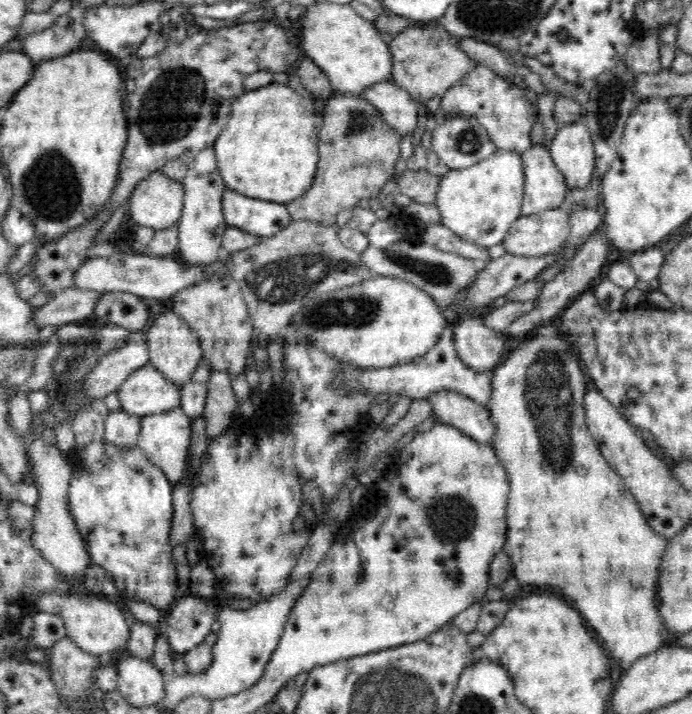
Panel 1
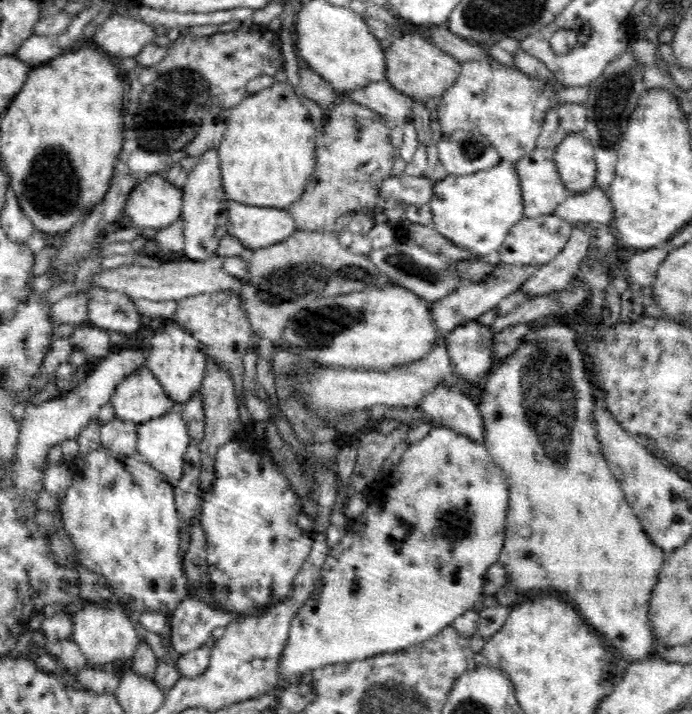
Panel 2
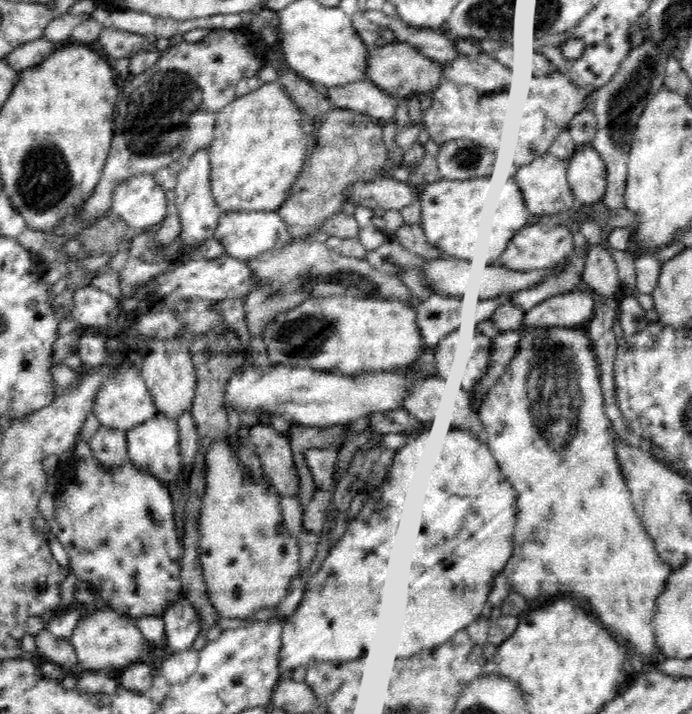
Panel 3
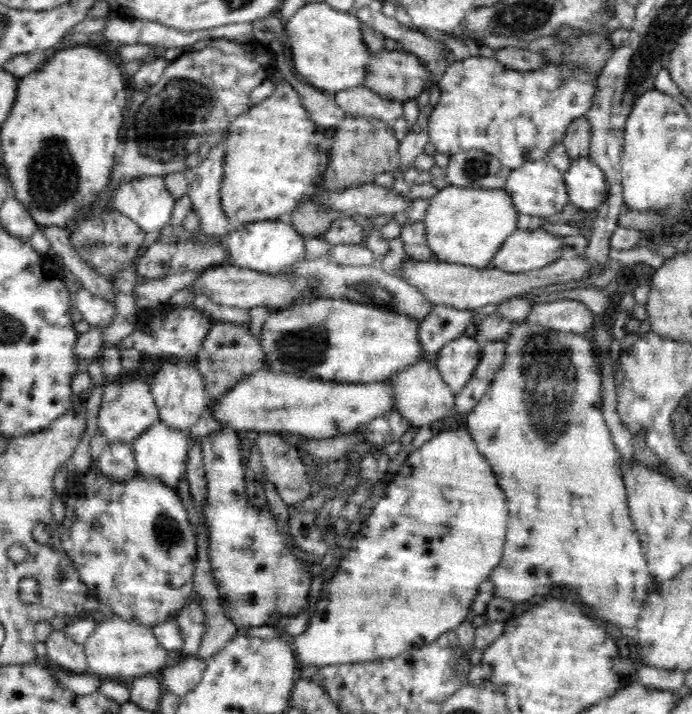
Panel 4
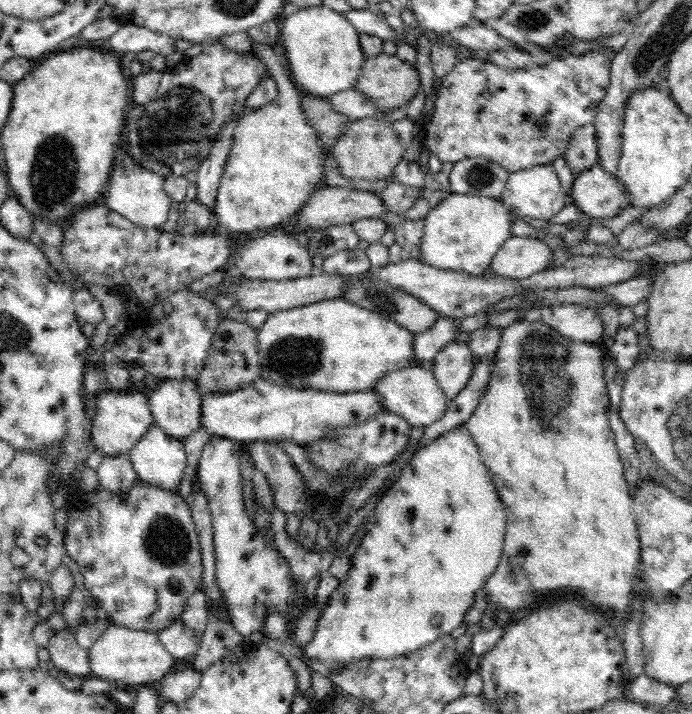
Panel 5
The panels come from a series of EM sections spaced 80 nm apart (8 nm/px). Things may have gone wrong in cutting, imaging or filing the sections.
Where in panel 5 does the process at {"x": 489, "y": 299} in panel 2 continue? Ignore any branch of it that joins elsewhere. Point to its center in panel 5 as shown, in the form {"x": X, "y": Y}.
{"x": 427, "y": 344}

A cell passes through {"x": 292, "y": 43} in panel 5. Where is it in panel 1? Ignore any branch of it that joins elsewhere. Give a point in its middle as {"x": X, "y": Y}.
{"x": 350, "y": 50}

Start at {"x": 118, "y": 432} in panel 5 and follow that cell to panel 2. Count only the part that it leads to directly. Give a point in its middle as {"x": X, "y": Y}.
{"x": 140, "y": 398}

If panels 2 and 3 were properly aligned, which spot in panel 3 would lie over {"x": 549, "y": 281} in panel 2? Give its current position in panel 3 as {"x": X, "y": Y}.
{"x": 554, "y": 282}

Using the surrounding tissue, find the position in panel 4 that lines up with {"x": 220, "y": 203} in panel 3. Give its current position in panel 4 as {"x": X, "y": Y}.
{"x": 232, "y": 205}

